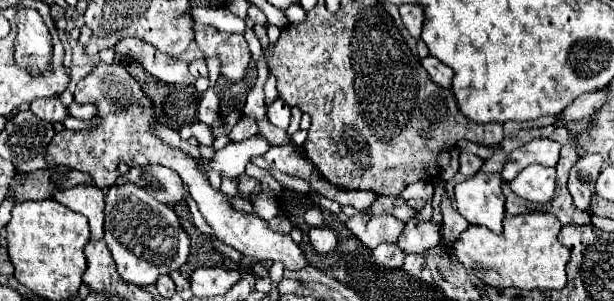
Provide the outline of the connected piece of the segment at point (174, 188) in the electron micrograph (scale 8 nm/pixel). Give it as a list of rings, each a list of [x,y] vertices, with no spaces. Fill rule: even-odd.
[[[149,164],[149,166],[133,166],[129,174],[119,176],[111,186],[121,186],[125,182],[133,182],[141,186],[149,196],[157,198],[159,202],[165,204],[175,204],[183,200],[183,194],[187,192],[185,182],[181,176],[161,164]]]

